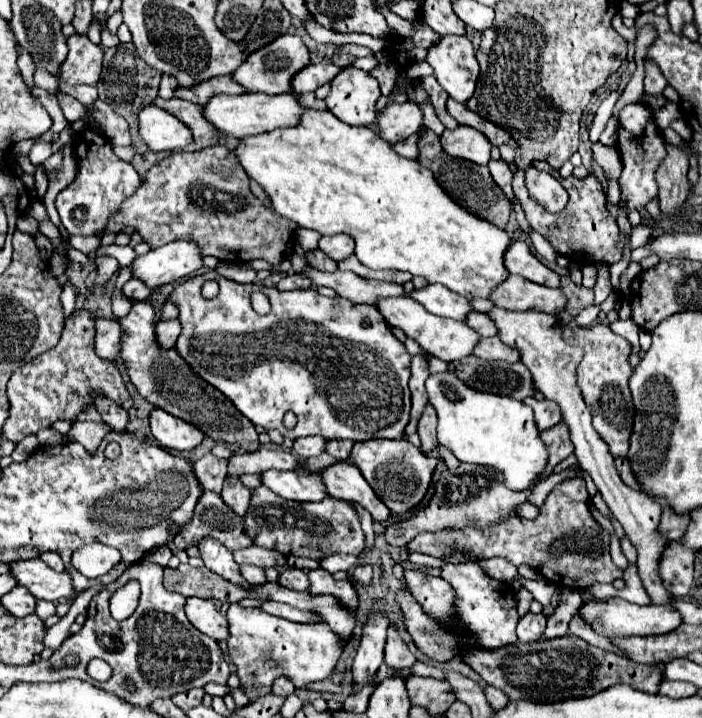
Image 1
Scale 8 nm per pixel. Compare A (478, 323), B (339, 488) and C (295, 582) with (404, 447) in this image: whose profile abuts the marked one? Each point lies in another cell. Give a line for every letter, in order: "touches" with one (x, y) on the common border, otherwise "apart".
A: apart
B: touches (371, 486)
C: apart

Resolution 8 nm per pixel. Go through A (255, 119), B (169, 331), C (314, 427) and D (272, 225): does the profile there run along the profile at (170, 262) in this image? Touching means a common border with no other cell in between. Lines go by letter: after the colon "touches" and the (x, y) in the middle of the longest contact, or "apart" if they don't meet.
A: apart
B: apart
C: touches (189, 276)
D: touches (181, 240)

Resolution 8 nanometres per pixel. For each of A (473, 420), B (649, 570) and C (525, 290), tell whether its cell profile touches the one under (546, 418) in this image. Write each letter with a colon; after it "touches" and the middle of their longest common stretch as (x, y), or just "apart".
A: touches (532, 414)
B: touches (557, 405)
C: apart

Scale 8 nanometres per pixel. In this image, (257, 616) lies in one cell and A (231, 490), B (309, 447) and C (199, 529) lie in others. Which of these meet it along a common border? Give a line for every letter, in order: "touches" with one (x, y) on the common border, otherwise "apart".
A: apart
B: apart
C: apart

